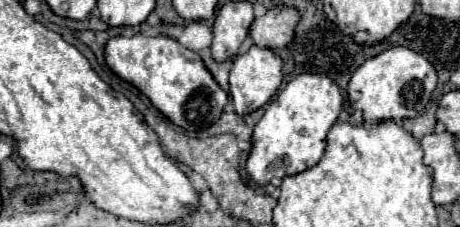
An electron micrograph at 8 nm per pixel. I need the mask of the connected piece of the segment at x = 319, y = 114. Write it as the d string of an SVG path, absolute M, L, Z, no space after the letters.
M301 73L293 77L283 91L269 103L265 115L251 135L251 151L247 157L247 179L253 187L279 183L287 175L297 175L319 163L327 145L327 133L341 113L341 91L325 75Z

